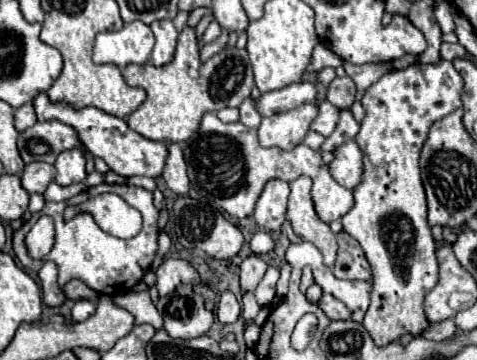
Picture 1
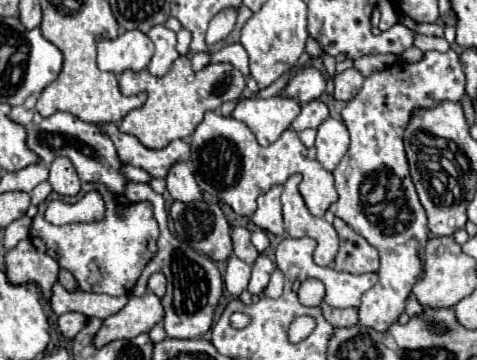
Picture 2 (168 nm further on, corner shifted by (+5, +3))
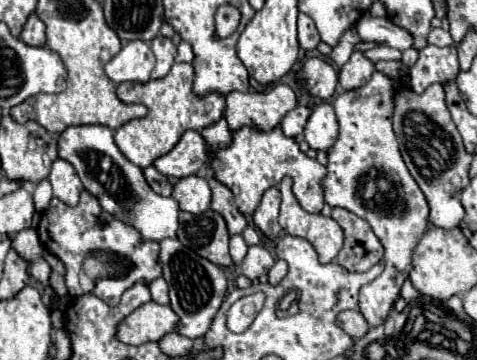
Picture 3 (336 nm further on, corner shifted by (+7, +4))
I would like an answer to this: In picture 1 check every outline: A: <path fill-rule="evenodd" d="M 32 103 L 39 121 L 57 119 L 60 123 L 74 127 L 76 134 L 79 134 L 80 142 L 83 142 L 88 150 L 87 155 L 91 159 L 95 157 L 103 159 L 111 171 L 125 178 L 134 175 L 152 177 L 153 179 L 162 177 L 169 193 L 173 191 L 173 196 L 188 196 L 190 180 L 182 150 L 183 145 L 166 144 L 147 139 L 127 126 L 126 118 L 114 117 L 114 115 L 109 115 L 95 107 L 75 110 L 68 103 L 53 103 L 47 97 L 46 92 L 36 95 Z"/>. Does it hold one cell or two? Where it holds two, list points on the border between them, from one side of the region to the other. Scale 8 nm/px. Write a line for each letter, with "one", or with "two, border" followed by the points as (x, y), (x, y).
A: two, border (167, 144), (165, 160), (162, 176)

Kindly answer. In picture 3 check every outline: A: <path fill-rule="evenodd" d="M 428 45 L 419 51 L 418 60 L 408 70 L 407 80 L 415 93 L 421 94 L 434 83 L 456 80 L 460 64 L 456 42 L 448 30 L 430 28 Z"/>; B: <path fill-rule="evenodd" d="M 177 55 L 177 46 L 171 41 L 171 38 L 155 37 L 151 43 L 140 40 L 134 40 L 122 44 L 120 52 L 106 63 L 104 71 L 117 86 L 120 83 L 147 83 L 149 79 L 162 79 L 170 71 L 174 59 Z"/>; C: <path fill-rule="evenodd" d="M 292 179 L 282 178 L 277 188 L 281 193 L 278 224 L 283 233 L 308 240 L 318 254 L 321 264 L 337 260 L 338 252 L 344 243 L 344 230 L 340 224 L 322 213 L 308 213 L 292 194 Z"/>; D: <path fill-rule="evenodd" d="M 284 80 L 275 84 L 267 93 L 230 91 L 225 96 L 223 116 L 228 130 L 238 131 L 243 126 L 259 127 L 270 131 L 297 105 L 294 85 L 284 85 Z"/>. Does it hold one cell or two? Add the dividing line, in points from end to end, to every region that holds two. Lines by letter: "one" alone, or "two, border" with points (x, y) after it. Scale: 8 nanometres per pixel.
A: two, border (429, 44), (437, 46), (455, 45)
B: two, border (150, 43), (154, 56), (154, 65), (150, 72), (151, 78)
C: one
D: one

